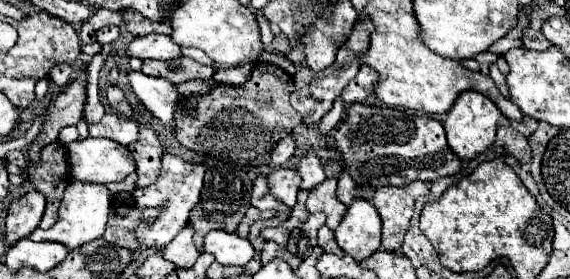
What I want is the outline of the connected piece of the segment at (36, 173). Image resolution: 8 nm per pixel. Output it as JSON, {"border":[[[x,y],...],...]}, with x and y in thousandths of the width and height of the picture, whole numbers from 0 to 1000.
{"border":[[[89,509],[68,545],[68,581],[51,581],[47,624],[54,631],[54,659],[79,695],[82,738],[72,781],[72,817],[89,817],[100,796],[104,724],[111,710],[114,667],[121,659],[121,602],[118,602],[118,530],[111,516]]]}

